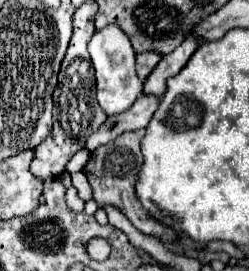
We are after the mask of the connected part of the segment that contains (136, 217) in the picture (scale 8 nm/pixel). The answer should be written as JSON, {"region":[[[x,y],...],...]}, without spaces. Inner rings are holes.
{"region":[[[136,130],[136,132],[124,132],[120,134],[116,140],[98,146],[92,154],[88,164],[84,166],[84,174],[88,176],[88,182],[92,186],[92,200],[102,208],[102,206],[116,206],[140,232],[144,234],[152,234],[158,236],[164,244],[170,244],[170,240],[166,240],[172,232],[170,228],[164,228],[162,224],[154,222],[148,212],[142,208],[142,204],[136,198],[134,192],[134,184],[138,178],[138,168],[142,164],[142,152],[140,152],[140,142],[142,142],[144,130]]]}

